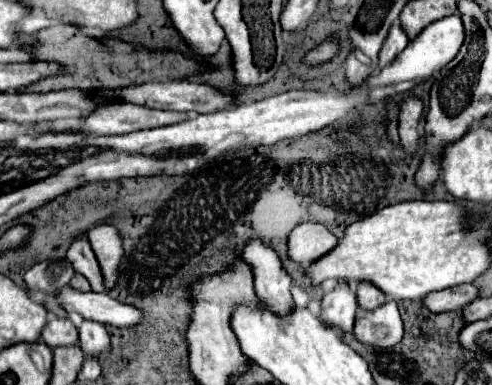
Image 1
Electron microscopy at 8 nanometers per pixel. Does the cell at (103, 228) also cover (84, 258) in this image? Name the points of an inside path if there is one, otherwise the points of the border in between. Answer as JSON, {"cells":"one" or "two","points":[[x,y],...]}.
{"cells":"two","points":[[87,232],[92,251],[94,251],[94,255],[102,270],[106,292]]}

